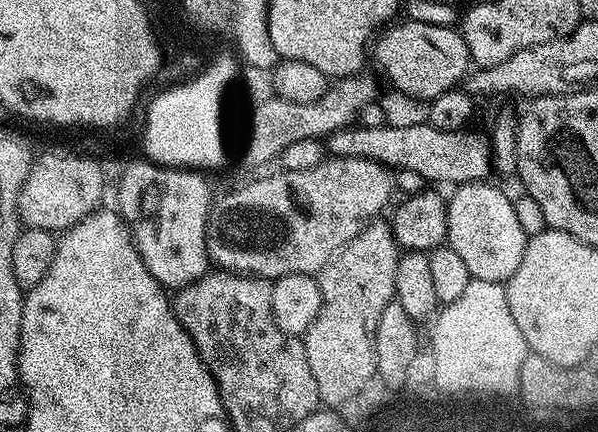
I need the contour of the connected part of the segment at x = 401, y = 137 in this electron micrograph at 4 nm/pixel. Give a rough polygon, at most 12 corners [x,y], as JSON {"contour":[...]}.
{"contour":[[429,123],[337,129],[336,157],[426,181],[491,176],[490,142]]}

